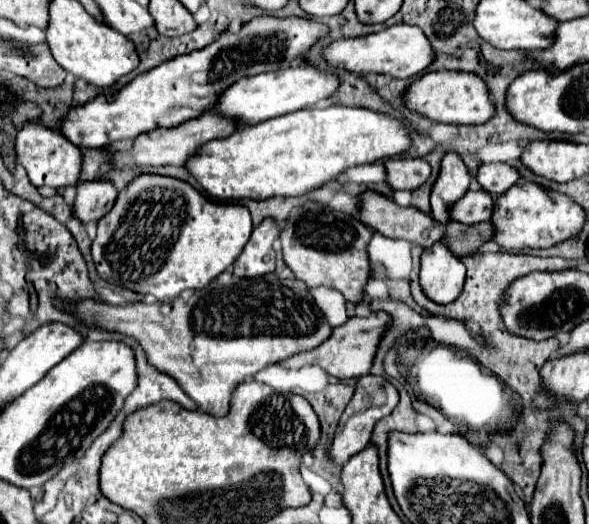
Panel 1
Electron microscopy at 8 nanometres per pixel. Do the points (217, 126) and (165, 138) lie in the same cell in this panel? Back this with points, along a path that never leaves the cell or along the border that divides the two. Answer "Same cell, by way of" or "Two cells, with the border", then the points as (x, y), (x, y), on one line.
Same cell, by way of (185, 132)

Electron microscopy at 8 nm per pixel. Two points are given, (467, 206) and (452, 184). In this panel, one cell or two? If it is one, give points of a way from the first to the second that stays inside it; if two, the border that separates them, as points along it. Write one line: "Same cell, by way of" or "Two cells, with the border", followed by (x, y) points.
Two cells, with the border (451, 221), (450, 209), (452, 209), (452, 207), (456, 204), (456, 201), (459, 201), (462, 197), (465, 197), (465, 194), (469, 191)

